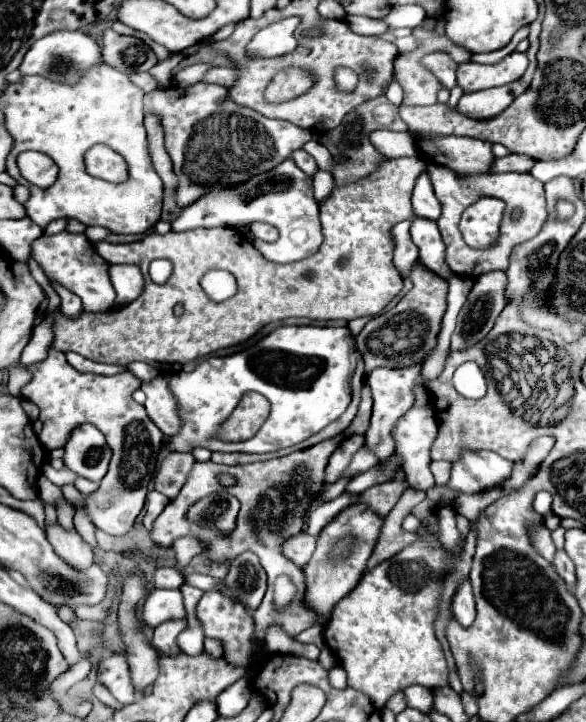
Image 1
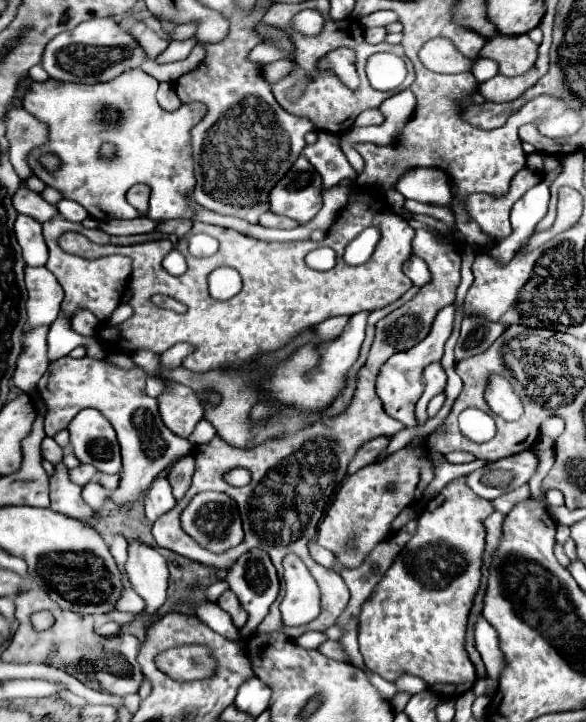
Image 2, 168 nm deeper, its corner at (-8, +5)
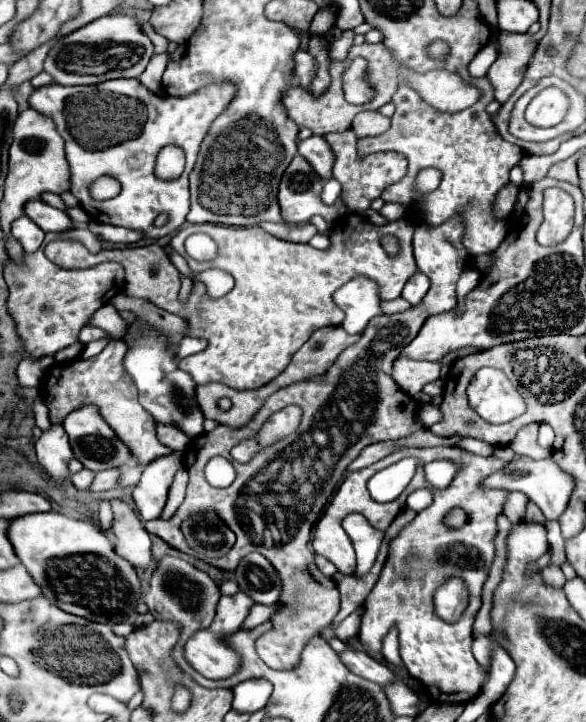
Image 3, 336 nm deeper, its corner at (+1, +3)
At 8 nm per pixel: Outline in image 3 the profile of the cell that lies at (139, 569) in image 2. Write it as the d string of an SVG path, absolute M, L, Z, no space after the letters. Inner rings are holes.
M112 499L112 533L114 533L114 547L118 555L124 555L124 559L132 561L132 565L142 573L150 559L150 535L142 525L142 519L134 513L134 509L122 501Z

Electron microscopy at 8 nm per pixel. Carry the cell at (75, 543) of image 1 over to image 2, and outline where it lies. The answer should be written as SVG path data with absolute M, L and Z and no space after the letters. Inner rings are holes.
M63 463L55 467L55 475L51 479L51 509L83 523L89 523L93 517L93 511L81 499L81 487L69 481L67 467Z

